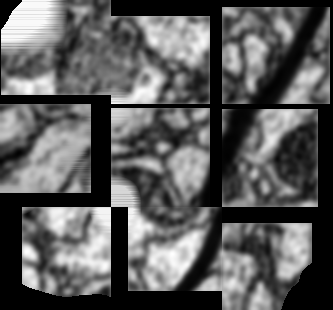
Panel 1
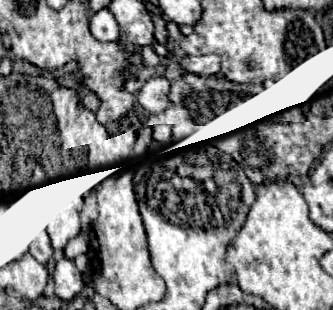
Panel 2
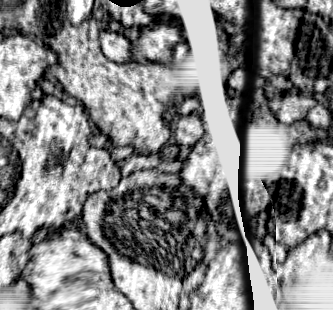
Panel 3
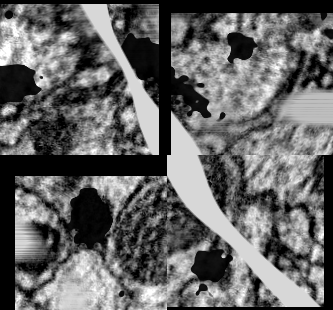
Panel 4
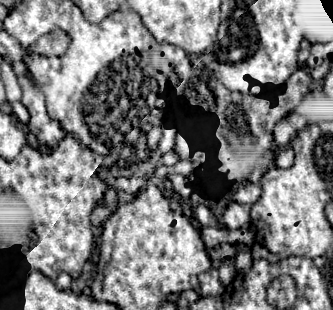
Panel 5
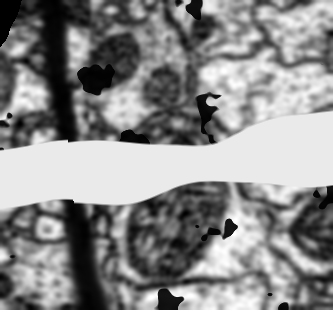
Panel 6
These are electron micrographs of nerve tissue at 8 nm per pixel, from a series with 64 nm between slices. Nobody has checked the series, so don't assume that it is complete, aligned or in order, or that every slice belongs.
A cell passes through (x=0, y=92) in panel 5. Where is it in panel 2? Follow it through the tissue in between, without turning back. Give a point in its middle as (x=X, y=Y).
(x=105, y=307)

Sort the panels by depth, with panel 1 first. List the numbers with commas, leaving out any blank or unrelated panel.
1, 2, 6, 3, 4, 5

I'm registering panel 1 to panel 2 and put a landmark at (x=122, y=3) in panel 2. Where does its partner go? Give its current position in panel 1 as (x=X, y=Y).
(x=257, y=44)

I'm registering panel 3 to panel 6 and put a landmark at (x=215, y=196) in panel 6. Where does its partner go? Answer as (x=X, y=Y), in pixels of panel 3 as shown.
(x=175, y=264)

